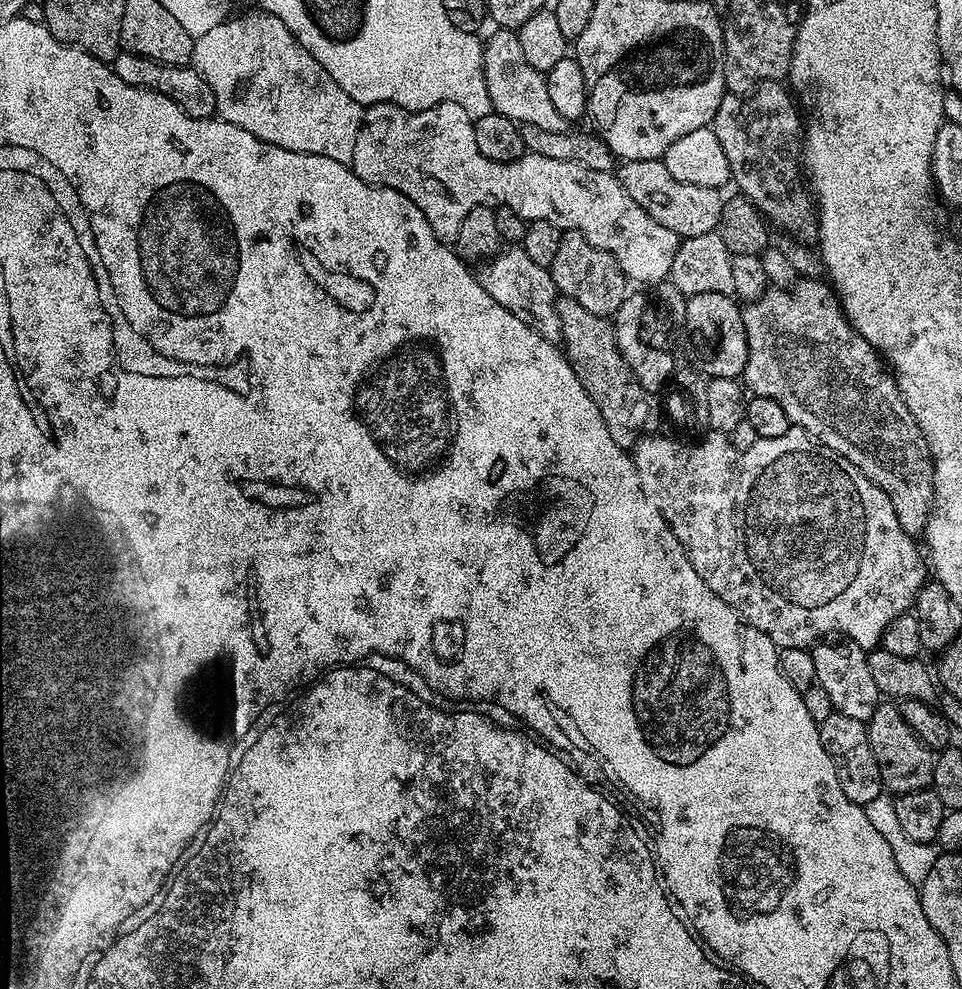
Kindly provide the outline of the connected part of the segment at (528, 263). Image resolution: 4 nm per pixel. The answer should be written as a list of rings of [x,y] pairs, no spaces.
[[[512,246],[501,250],[491,260],[481,263],[479,268],[478,279],[482,290],[486,290],[486,294],[490,294],[494,302],[498,302],[498,306],[506,306],[506,310],[510,310],[514,318],[526,322],[526,326],[530,326],[550,341],[556,342],[563,337],[560,315],[556,309],[558,293],[552,273],[531,260],[530,254],[526,254],[523,247]]]

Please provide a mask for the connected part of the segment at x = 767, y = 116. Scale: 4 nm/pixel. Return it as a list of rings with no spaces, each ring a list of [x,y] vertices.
[[[765,80],[747,94],[725,94],[710,127],[718,142],[722,142],[732,171],[731,183],[740,187],[739,195],[746,197],[769,225],[777,224],[789,232],[796,239],[793,241],[815,245],[820,218],[802,171],[802,116],[793,93],[783,83]]]

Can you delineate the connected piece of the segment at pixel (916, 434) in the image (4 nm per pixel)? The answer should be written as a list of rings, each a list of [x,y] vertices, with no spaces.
[[[800,278],[789,289],[769,287],[761,296],[757,296],[754,302],[743,305],[742,322],[746,326],[746,342],[748,343],[748,361],[742,377],[747,391],[757,396],[774,398],[774,402],[778,402],[778,406],[782,406],[782,410],[786,410],[789,425],[804,429],[809,436],[815,438],[819,443],[825,444],[830,450],[837,452],[844,460],[852,463],[862,475],[870,478],[870,482],[877,484],[890,498],[890,502],[894,506],[894,514],[898,514],[898,522],[902,526],[902,530],[906,530],[908,535],[913,538],[919,537],[928,521],[928,513],[932,503],[932,455],[928,449],[928,443],[918,426],[918,422],[914,422],[906,402],[900,397],[895,376],[886,367],[885,361],[872,349],[870,342],[861,338],[854,331],[852,325],[848,323],[848,319],[840,311],[837,297],[830,294],[829,285],[820,278]]]

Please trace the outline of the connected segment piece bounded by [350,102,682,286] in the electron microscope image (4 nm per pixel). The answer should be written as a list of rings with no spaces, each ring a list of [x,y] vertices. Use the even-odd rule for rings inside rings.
[[[442,102],[441,104],[435,104],[433,108],[418,110],[417,112],[399,108],[397,104],[367,105],[364,108],[364,120],[361,122],[360,129],[358,130],[358,142],[354,142],[354,158],[350,167],[352,172],[358,174],[358,178],[362,178],[367,184],[377,184],[379,188],[393,188],[406,198],[410,198],[410,202],[414,202],[414,206],[418,206],[418,210],[422,210],[426,222],[430,222],[434,234],[439,240],[445,242],[455,241],[458,234],[458,226],[462,222],[462,218],[466,218],[466,214],[470,214],[472,208],[477,208],[483,204],[487,208],[509,208],[514,210],[514,214],[518,214],[526,221],[545,220],[554,226],[558,226],[561,230],[581,232],[590,243],[598,246],[598,250],[606,250],[610,253],[618,262],[618,266],[623,270],[625,276],[636,286],[644,286],[640,284],[653,284],[653,286],[656,286],[669,279],[668,271],[674,262],[674,254],[678,250],[682,239],[678,234],[674,234],[674,230],[662,226],[662,222],[650,218],[646,214],[646,210],[642,210],[642,206],[638,206],[638,202],[634,202],[634,198],[630,198],[630,194],[626,194],[626,190],[620,184],[619,175],[612,172],[590,170],[574,162],[558,162],[558,158],[542,158],[542,154],[534,154],[533,152],[528,152],[521,156],[520,159],[514,162],[506,162],[505,164],[486,158],[482,154],[482,150],[478,150],[478,142],[474,142],[474,122],[466,114],[466,110],[462,110],[462,106],[458,106],[454,102]]]

